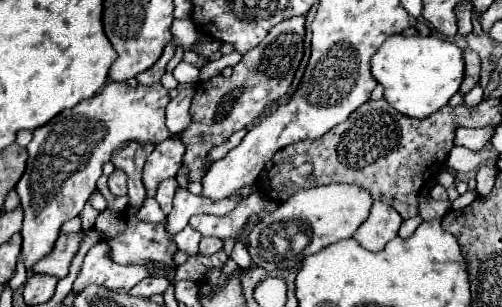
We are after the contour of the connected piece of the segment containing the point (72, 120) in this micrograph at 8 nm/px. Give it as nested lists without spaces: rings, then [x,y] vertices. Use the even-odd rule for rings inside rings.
[[[110,82],[102,88],[102,92],[94,94],[92,98],[76,104],[72,110],[60,112],[52,122],[36,128],[32,134],[32,142],[26,146],[28,150],[28,162],[26,170],[16,184],[16,192],[22,200],[24,208],[24,228],[22,228],[22,252],[20,260],[24,262],[26,270],[32,272],[32,266],[44,258],[44,254],[52,252],[52,246],[56,238],[60,236],[60,228],[66,220],[74,218],[76,214],[82,212],[86,200],[90,194],[96,190],[96,180],[102,176],[102,166],[104,162],[110,162],[112,154],[120,150],[122,146],[128,146],[128,142],[140,142],[140,144],[158,144],[166,138],[170,138],[172,133],[164,124],[164,110],[170,102],[168,90],[162,88],[162,84],[152,84],[152,86],[128,86],[126,82]]]

